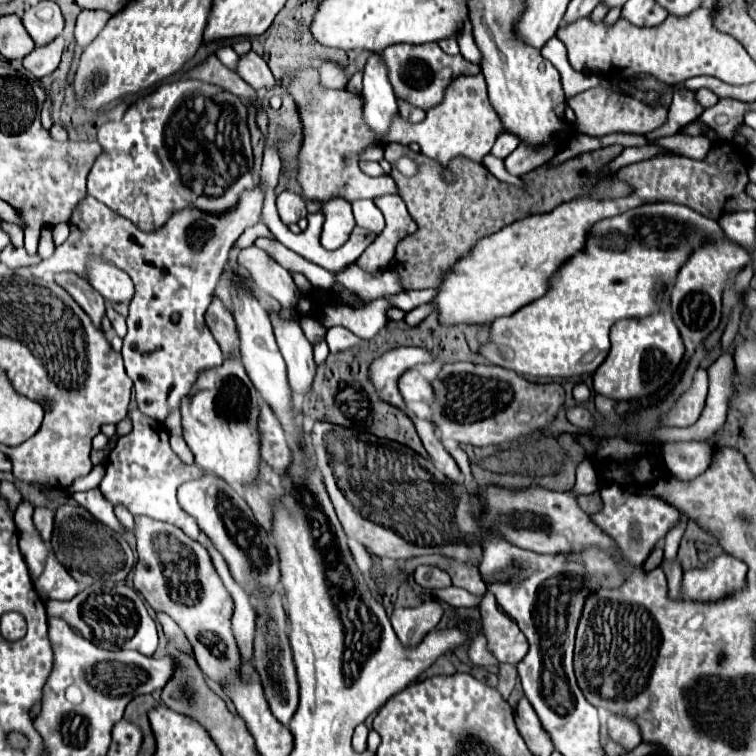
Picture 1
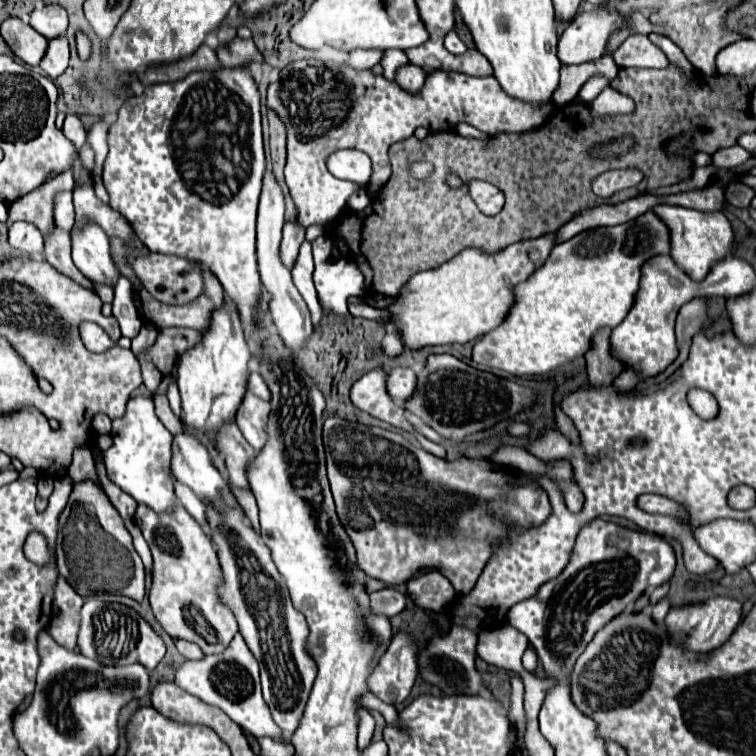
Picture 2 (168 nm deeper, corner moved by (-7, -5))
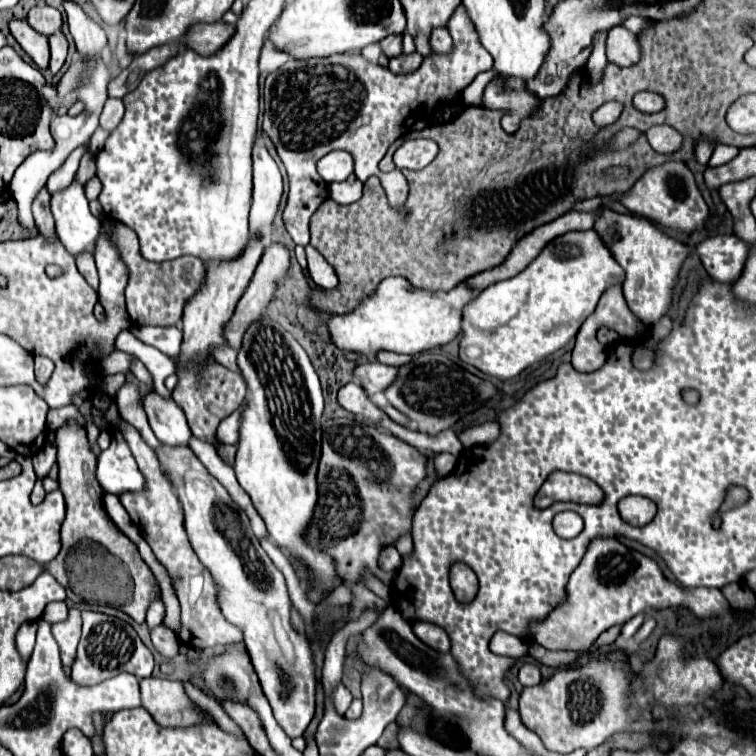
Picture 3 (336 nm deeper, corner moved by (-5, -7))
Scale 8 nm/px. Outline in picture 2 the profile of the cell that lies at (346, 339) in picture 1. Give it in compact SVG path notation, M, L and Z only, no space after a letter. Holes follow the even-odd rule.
M322 234L311 243L314 248L314 286L318 292L318 300L326 312L348 318L348 298L364 292L364 274L350 258L340 258L336 262L328 262L332 238Z

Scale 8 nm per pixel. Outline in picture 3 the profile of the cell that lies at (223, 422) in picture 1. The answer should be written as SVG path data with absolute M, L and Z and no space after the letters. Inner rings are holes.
M248 238L248 246L244 248L244 254L240 258L234 258L232 262L206 262L206 276L200 290L186 302L184 316L182 316L182 330L184 330L184 344L180 350L180 364L186 368L194 366L194 358L198 354L210 356L210 348L226 344L222 336L224 324L230 320L238 300L242 298L258 262L264 252L262 238Z

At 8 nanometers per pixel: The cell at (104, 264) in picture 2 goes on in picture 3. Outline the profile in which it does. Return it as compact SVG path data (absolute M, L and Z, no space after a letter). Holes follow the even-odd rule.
M72 180L68 188L52 194L50 210L56 220L56 234L72 256L94 250L100 234L100 220L92 216L80 182Z

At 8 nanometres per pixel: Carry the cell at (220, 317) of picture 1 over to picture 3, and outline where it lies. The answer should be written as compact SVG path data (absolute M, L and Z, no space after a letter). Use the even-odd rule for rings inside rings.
M114 222L112 240L122 252L122 260L130 270L130 280L126 286L126 310L134 326L172 326L182 318L186 300L204 282L204 262L192 256L180 256L172 262L148 262L138 250L138 236L132 228Z

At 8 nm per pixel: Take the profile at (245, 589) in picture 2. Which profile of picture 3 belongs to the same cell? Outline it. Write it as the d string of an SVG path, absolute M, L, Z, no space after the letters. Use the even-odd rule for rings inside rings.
M162 444L156 454L180 498L184 528L192 548L220 586L218 600L222 614L244 632L244 644L276 722L290 738L302 736L314 716L316 678L310 644L306 636L290 626L290 596L282 572L252 534L244 510L232 502L226 488L204 468L190 448L180 446L180 450L172 450L172 446Z

